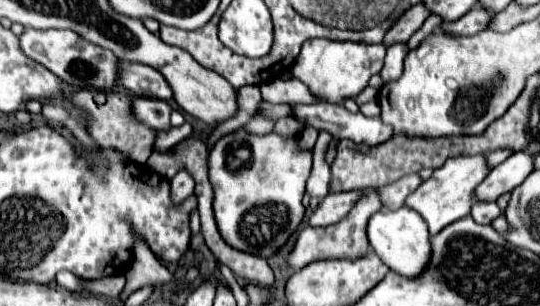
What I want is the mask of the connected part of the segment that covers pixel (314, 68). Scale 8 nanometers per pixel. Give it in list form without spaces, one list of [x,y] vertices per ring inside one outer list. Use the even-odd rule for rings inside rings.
[[[312,38],[306,40],[298,60],[292,66],[292,76],[308,84],[316,96],[322,96],[326,102],[342,102],[342,98],[356,98],[366,86],[370,76],[380,74],[384,66],[386,44],[364,44],[364,42],[340,42],[328,38]]]

